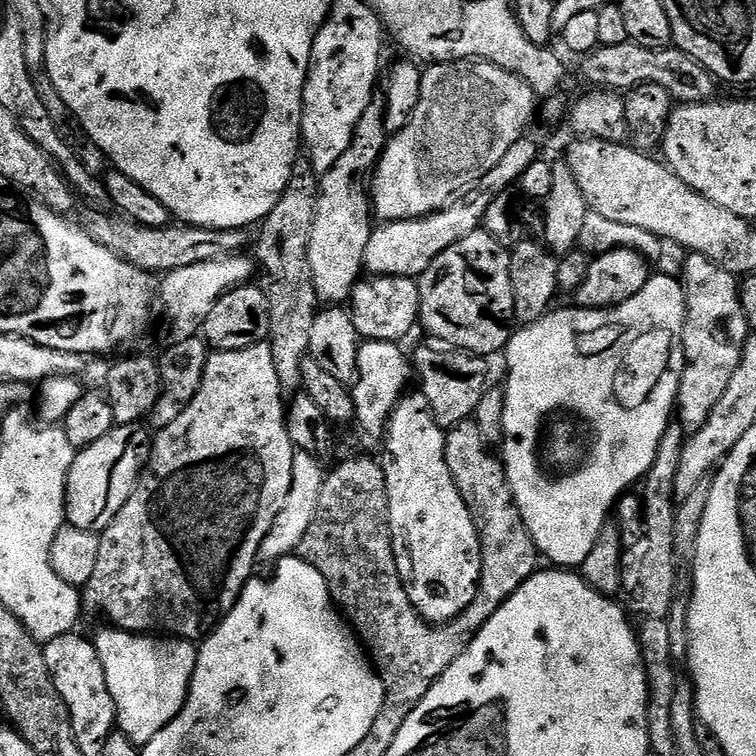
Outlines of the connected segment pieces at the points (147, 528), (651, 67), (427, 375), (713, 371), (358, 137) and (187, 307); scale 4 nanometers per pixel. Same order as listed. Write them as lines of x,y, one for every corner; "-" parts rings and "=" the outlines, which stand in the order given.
255,344
246,346
246,350
213,351
206,362
206,370
202,374
202,384
198,394
194,394
194,402
182,410
180,417
170,426
159,429
150,444
148,462
140,474
135,490
130,494
126,506
118,510
114,522
99,533
98,562
94,566
94,574
90,582
82,589
82,604
92,612
101,612
107,623
124,632
137,634
167,634
172,638
200,642
216,631
217,624
228,615
229,610
238,602
242,590
253,579
252,567
258,564
262,538
274,526
274,518
278,518
278,510
286,503
286,494
290,494
290,482
294,470
294,458
297,451
292,447
292,439
286,423
286,400
280,391
278,373
274,371
274,354
271,344
=
631,42
618,46
601,46
587,53
580,64
584,80
593,89
631,90
639,84
662,86
670,93
673,101
680,104
701,104
717,95
718,81
707,72
690,54
680,48
669,46
662,50
650,50
=
420,348
414,356
414,372
420,375
419,391
423,392
432,417
441,428
447,430
461,424
463,420
475,417
482,394
490,387
487,359
463,350
444,350
435,352
432,348
=
697,252
687,258
682,275
686,298
686,322
682,334
684,373
678,386
674,412
685,433
691,434
702,430
714,406
718,406
722,394
726,394
726,386
730,386
730,378
734,378
734,370
738,370
742,362
750,329
742,310
738,278
=
373,98
366,114
354,126
354,138
346,146
346,154
334,162
330,171
320,176
318,210
314,214
314,230
310,230
310,278
314,280
314,294
324,306
340,306
351,297
362,279
366,242
374,227
374,209
370,195
376,163
390,139
389,125
384,122
386,105
383,99
=
248,254
223,256
210,262
198,262
194,266
182,266
173,272
163,273
158,284
158,300
164,303
168,316
172,319
172,332
176,340
185,340
197,335
210,314
212,303
225,296
231,288
247,284
254,276
254,260

